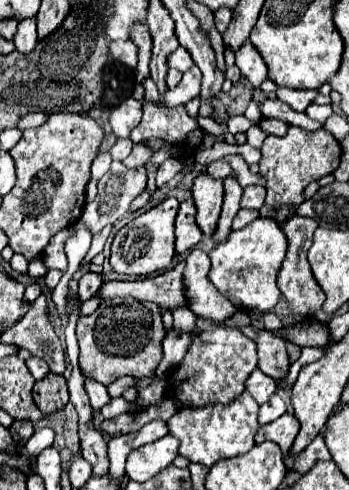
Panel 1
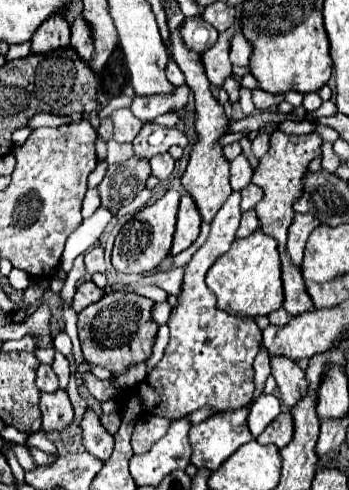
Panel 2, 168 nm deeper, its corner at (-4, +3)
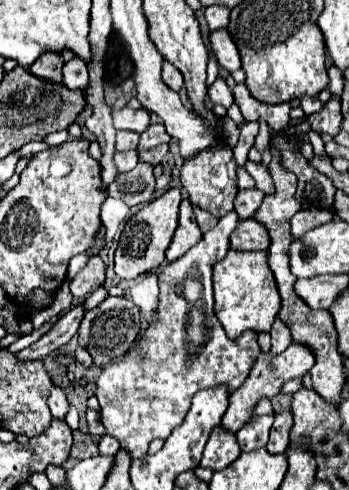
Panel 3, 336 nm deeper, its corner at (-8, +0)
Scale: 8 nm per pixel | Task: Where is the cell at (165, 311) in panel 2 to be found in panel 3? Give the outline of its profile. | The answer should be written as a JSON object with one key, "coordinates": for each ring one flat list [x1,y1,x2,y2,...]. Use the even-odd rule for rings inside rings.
{"coordinates":[[148,272,134,288,130,288,130,298,134,300,134,304,142,310,144,320,152,322,154,320,154,310,156,310,156,302,158,302,158,280,156,274]]}

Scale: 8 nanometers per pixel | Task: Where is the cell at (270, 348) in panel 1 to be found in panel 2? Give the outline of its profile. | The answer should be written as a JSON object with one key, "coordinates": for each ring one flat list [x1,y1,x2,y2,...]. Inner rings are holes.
{"coordinates":[[278,355,276,359,270,359,270,367,272,367,272,377,280,387,282,401,288,407,296,405,296,401,300,399,300,395,306,393,306,387,308,387,304,379,304,371,296,365,296,361,284,359,282,355]]}

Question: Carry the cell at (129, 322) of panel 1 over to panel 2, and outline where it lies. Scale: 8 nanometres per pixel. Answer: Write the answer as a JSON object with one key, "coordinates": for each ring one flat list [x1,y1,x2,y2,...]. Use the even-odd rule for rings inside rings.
{"coordinates":[[108,293,98,303,78,313,78,333,86,361,112,373,124,373,128,367,144,363,152,355,158,323,152,319,154,301,136,293]]}

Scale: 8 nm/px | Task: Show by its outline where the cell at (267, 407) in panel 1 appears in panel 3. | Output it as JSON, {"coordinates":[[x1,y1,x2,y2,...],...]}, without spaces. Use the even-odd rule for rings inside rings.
{"coordinates":[[254,416,248,426,240,428,240,434,236,434,236,440,240,442,242,452,252,452,256,448,266,446,268,442,268,432,272,428,274,416]]}

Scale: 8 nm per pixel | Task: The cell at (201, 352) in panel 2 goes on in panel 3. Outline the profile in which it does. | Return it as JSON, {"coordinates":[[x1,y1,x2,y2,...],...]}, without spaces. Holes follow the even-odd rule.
{"coordinates":[[236,212,226,214,224,218,220,218,220,220,218,220,218,226,216,226,214,230,206,232,206,234,202,236,202,240,200,240,196,246,192,246,192,248,190,248,182,258,178,258,178,260,174,260,174,262,168,262,168,264,158,272,160,296,158,296,158,306,156,306,156,320,154,320,154,324,150,324,144,332,140,332,140,334,138,334,136,342,134,342,134,344,132,344,132,348,122,356,122,360,116,360,116,362,112,362,112,364,104,366,104,370,100,372,100,376,98,376,98,380,96,380,96,394,94,394,94,396,96,396,96,398,98,398,98,402,100,402,100,422,104,424,106,434,114,436,114,438,120,442,120,448,122,448,122,450,126,450,126,452,128,452,128,456,130,456,132,460,136,460,136,458,144,458,152,440,156,440,156,438,166,440,166,438,172,434,172,430,184,422,184,416,186,416,186,412,190,410,190,400,192,400,192,396,194,396,198,390,212,388,212,386,220,386,220,384,226,384,226,386,230,388,230,392,232,392,232,390,236,390,236,388,240,388,240,386,244,384,244,380,248,378,248,374,250,374,250,370,252,370,252,366,254,366,254,362,256,362,256,358,258,358,258,354,260,354,260,346,258,346,258,340,256,340,258,336,256,336,254,332,244,332,240,338,230,340,230,338,226,336,224,328,220,326,220,322,218,322,218,318,216,318,216,314,214,314,212,266,214,266,214,262,216,262,216,260,220,260,220,258,224,258,224,256,226,256,226,252,228,252,228,248,230,248,230,234,234,232,234,228,236,228,236,226,238,226,238,214,236,214]]}

